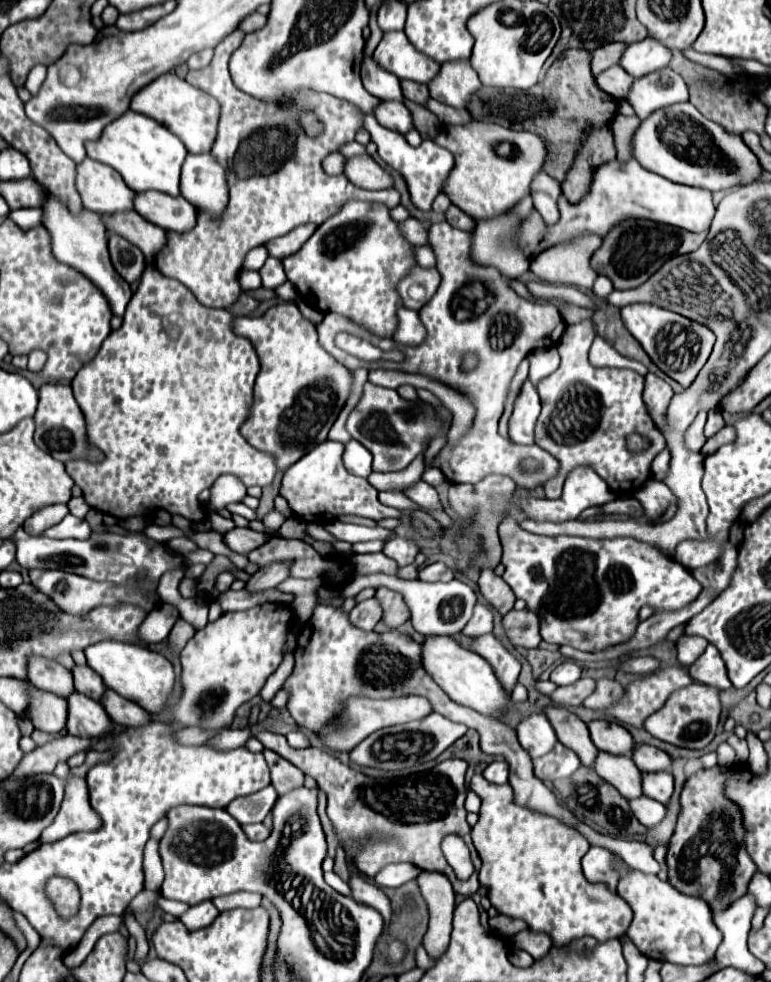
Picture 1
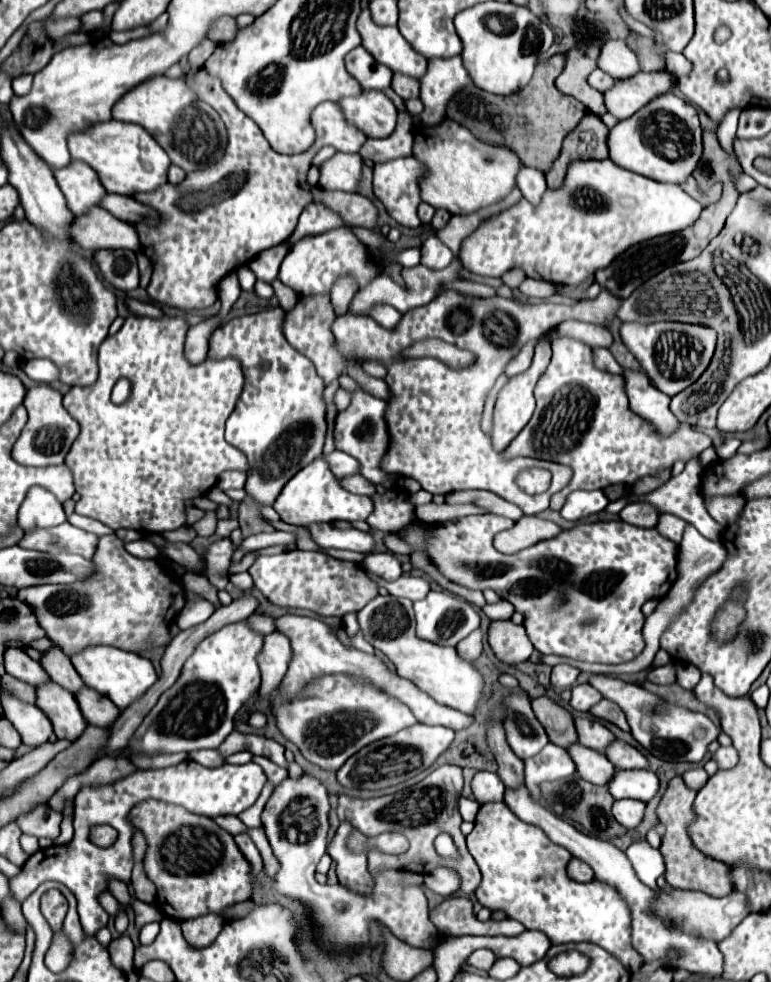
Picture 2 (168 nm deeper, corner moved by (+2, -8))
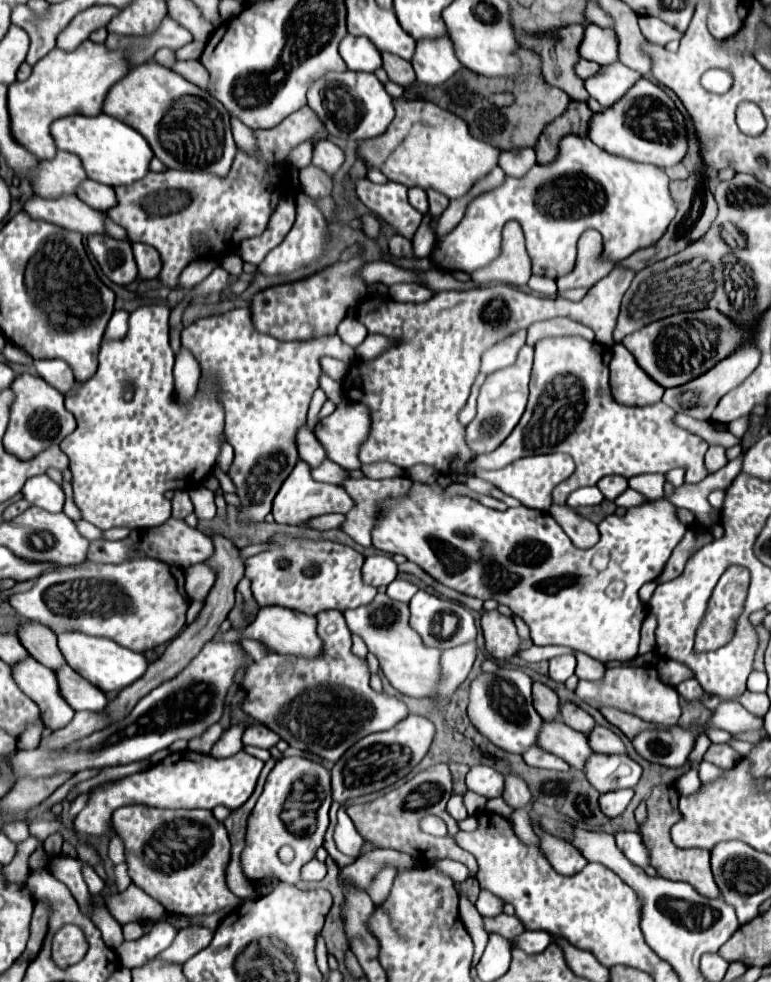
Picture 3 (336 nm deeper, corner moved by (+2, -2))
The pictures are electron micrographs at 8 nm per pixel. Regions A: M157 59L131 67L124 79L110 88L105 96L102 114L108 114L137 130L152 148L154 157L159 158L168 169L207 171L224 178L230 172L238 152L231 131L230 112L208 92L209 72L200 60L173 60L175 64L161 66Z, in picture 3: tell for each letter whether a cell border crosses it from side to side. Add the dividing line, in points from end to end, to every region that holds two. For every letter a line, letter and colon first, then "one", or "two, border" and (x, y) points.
A: two, border (169, 65), (171, 69), (188, 81), (207, 90)

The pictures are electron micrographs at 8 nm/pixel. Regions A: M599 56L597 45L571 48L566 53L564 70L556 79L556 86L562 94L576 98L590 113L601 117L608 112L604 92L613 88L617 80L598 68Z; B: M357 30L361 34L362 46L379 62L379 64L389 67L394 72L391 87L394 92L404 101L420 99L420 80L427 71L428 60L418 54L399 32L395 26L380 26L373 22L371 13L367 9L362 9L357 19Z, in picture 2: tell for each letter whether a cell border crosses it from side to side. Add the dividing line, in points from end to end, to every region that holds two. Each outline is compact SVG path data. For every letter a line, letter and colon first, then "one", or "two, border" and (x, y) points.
A: two, border (597, 66), (587, 77), (587, 81), (592, 87), (603, 93)
B: two, border (394, 73), (402, 73), (419, 80)

